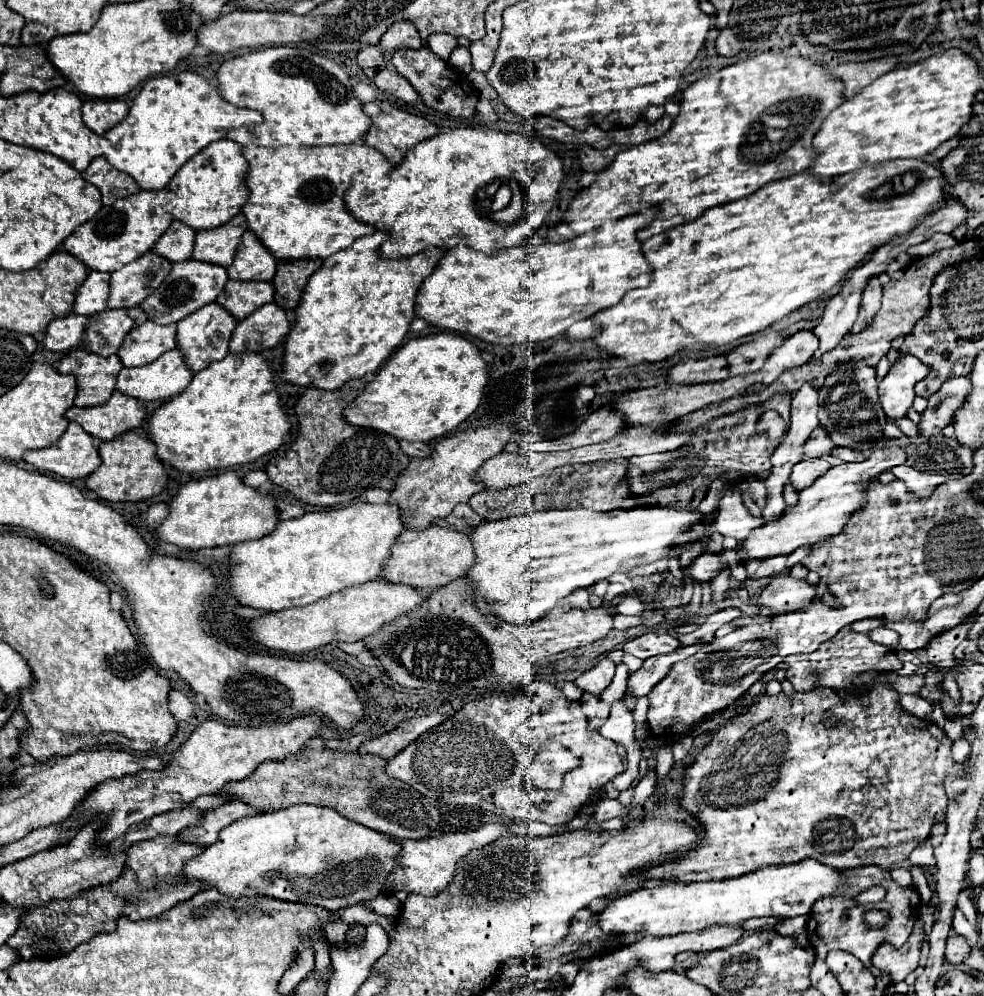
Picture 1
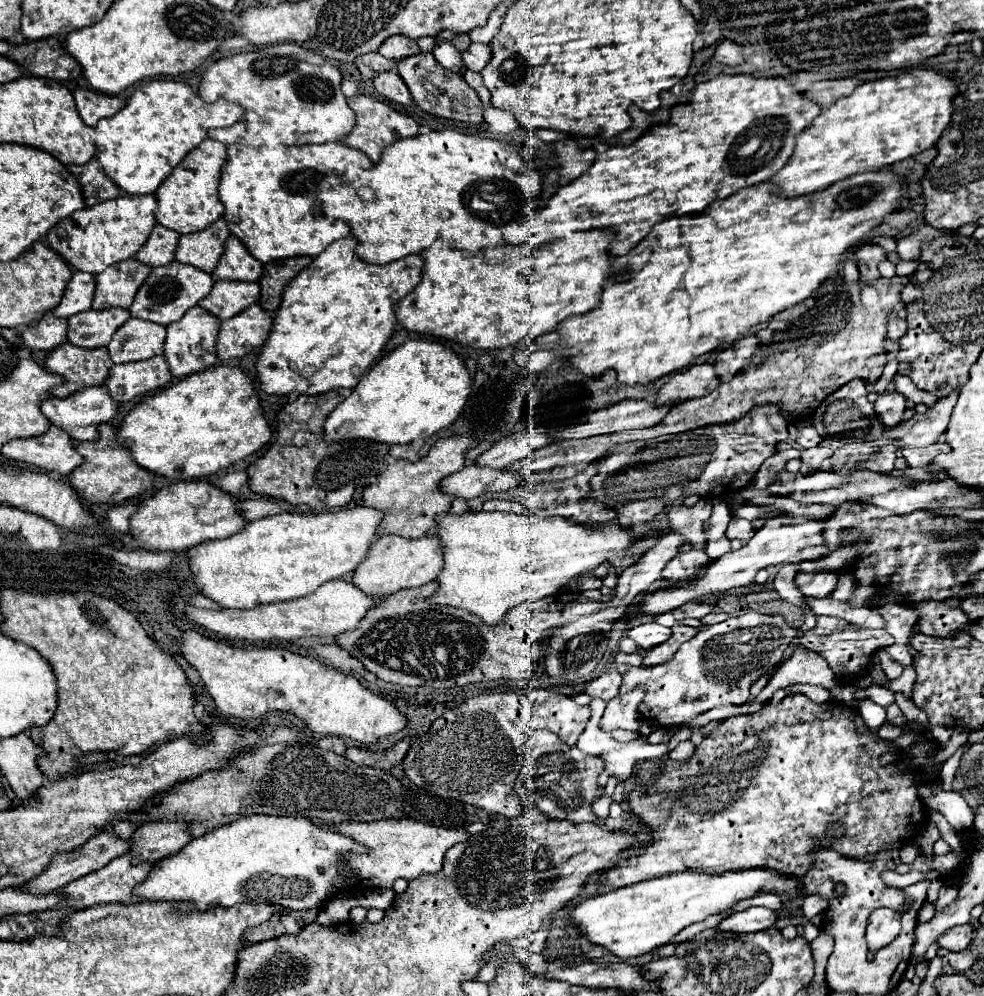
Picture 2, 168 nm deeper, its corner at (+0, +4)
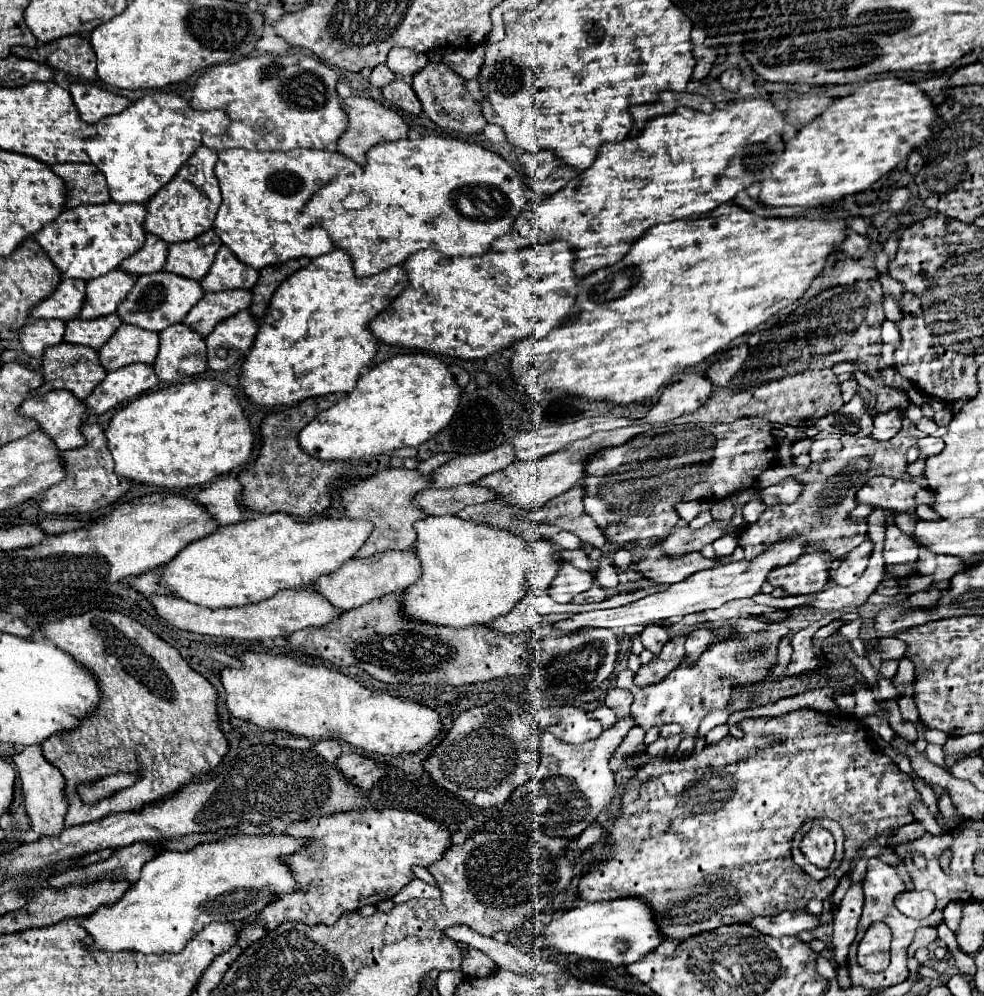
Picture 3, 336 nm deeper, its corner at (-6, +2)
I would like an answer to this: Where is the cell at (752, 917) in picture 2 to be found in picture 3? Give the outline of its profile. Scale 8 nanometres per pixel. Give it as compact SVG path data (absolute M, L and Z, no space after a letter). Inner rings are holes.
M783 911L777 917L753 917L749 925L763 935L783 937L783 935L797 935L801 931L809 931L819 925L819 919L805 911Z

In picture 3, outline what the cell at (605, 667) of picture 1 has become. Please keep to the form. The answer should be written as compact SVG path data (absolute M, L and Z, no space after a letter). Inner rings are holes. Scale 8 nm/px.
M611 687L603 699L603 703L615 711L617 717L627 717L629 715L629 707L631 707L631 693L627 689L619 689L619 687Z

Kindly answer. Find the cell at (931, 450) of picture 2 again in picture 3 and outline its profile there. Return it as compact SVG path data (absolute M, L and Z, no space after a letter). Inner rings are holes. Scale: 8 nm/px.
M925 437L925 439L919 439L917 447L925 457L931 457L931 455L937 455L939 451L943 451L945 443L943 443L943 439L937 439L937 437Z

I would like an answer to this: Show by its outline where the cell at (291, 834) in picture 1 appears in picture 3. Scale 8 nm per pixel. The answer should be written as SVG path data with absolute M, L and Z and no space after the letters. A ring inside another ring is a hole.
M287 833L267 835L231 835L213 843L199 843L191 851L163 851L155 859L143 865L139 881L111 907L99 907L83 921L83 927L95 939L93 949L99 951L141 951L145 955L169 951L179 953L185 943L205 925L213 921L243 921L257 915L263 907L275 901L279 895L295 893L299 885L291 875L291 869L283 861L285 855L301 851L311 839L295 839Z

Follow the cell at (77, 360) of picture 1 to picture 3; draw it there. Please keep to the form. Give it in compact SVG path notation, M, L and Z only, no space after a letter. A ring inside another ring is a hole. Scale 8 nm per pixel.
M59 343L53 347L47 347L43 353L43 379L45 385L37 389L37 393L49 393L53 389L67 389L75 397L85 399L93 393L93 389L101 383L101 379L107 375L103 365L99 363L99 353L85 345L71 345L71 343Z

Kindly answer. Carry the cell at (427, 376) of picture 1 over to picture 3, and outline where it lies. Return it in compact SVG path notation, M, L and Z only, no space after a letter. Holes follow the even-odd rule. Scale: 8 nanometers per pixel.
M401 353L371 367L365 375L361 375L357 387L345 399L341 399L331 409L319 413L299 433L299 443L311 457L319 457L323 461L363 459L399 447L419 447L421 443L429 441L433 435L437 435L437 431L445 429L451 423L459 407L459 395L461 387L457 385L455 375L439 357L429 353Z

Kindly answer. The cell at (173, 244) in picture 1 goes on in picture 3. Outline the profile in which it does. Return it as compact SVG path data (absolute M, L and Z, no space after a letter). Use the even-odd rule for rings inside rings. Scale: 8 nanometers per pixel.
M147 235L147 241L137 251L137 255L133 255L131 259L125 259L121 263L121 267L135 275L161 271L165 265L165 259L167 259L167 247L169 245L163 243L163 239L159 239L157 235Z

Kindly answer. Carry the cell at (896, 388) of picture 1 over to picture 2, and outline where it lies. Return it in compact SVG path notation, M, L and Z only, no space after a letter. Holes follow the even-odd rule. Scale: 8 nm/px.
M897 391L883 393L875 401L875 415L881 419L883 427L895 427L903 421L905 413L905 397Z

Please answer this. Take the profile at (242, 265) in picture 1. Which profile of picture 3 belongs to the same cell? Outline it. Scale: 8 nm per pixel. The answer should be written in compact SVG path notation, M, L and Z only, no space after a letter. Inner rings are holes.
M221 247L213 267L201 281L203 291L227 291L227 289L251 289L259 279L259 271L247 267L229 251Z

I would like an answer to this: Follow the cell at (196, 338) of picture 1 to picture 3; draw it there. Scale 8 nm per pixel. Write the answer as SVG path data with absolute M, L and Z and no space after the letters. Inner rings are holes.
M179 323L159 333L161 347L153 363L161 381L175 383L207 371L207 343L195 329Z

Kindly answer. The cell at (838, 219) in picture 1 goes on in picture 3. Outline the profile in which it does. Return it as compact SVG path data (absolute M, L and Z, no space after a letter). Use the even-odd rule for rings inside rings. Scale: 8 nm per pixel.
M855 199L831 203L825 207L827 215L819 219L759 217L735 203L723 203L713 215L651 227L621 261L583 277L577 295L579 317L571 317L545 339L529 337L511 347L511 373L537 401L542 387L557 395L573 393L587 401L603 399L621 405L653 397L673 375L701 363L803 297L821 275L827 257L851 231L847 217L853 213L845 209L847 203L855 203Z

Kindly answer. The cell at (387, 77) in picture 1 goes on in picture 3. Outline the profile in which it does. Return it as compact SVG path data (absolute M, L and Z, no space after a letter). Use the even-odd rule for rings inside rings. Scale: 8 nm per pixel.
M395 79L389 85L385 85L381 91L383 91L383 97L387 101L401 107L403 111L409 111L413 115L421 113L421 103L419 103L419 99L417 99L417 95L415 95L415 91L411 89L409 83L405 83L401 79Z

